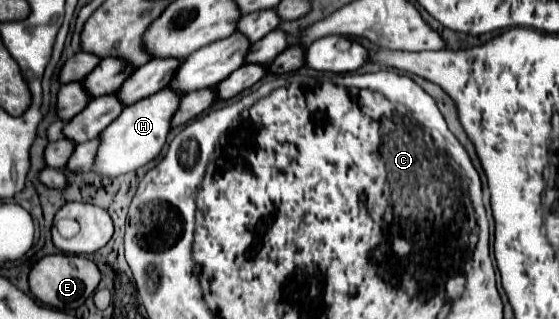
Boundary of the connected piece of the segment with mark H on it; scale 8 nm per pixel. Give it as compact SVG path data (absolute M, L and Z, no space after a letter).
M164 87L162 91L128 105L120 113L120 117L116 121L112 121L100 133L102 143L100 143L100 151L96 155L96 171L100 175L118 177L118 175L136 171L138 167L150 163L162 151L162 147L166 143L166 135L170 131L172 115L180 107L180 97L182 97L180 93L172 91L170 87Z

